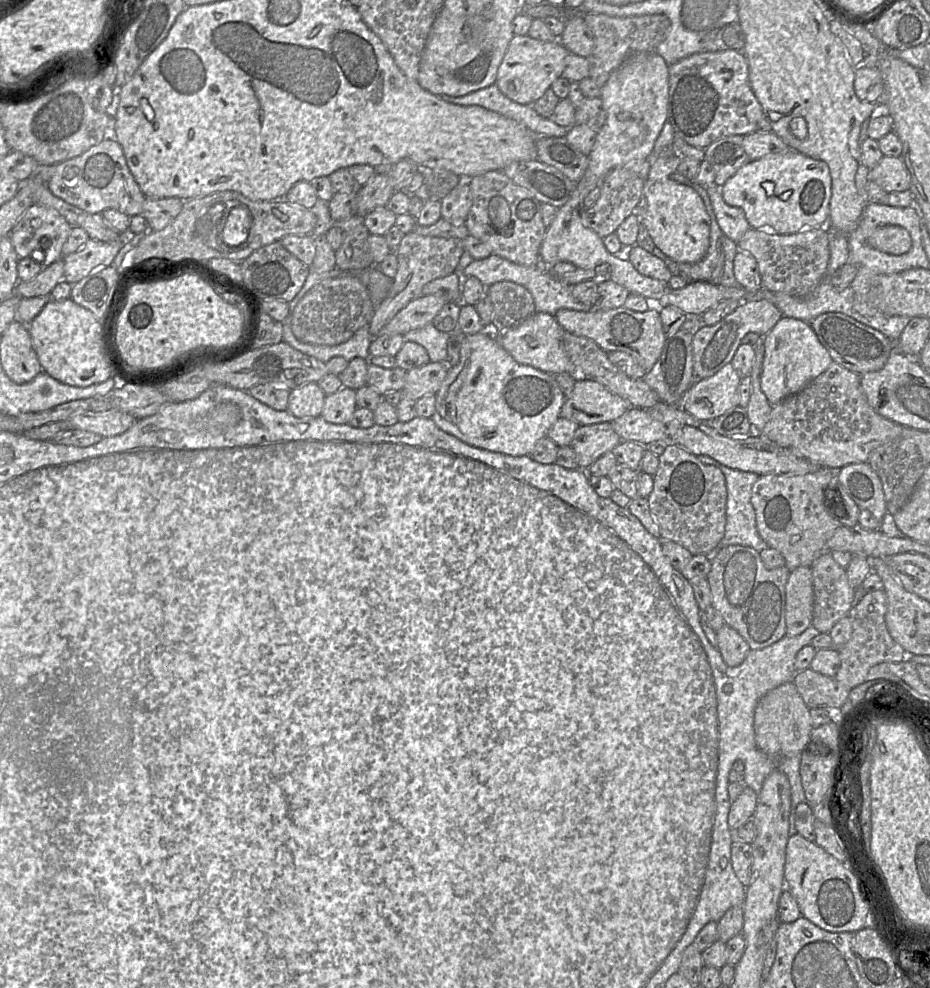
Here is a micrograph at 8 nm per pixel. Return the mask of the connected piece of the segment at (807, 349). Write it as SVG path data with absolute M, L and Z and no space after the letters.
M782 317L764 337L765 353L761 372L761 389L771 407L805 388L832 363L828 350L821 344L808 322Z

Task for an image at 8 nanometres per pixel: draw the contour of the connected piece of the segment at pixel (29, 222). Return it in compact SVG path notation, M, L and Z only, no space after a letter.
M33 204L16 222L9 237L19 259L31 258L47 267L62 257L62 247L72 226L55 209Z

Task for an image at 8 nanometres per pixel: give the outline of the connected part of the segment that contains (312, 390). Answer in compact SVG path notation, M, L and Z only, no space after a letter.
M317 382L306 383L290 390L287 410L295 417L320 416L325 397Z

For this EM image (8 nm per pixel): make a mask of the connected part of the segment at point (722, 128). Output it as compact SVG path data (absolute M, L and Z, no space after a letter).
M742 51L701 52L668 66L667 122L687 144L706 149L715 140L758 130L763 110L749 82L748 61Z

